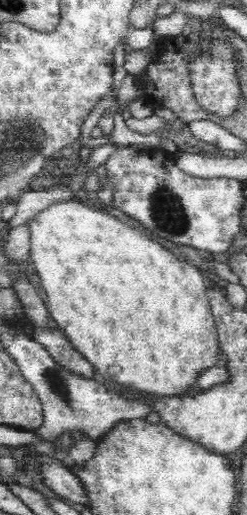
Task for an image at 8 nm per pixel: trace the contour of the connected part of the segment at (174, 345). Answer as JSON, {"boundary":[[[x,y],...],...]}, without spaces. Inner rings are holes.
{"boundary":[[[81,199],[57,202],[43,208],[39,214],[35,214],[27,225],[30,226],[30,258],[37,269],[41,279],[42,295],[45,299],[49,318],[53,325],[60,329],[69,343],[96,368],[98,378],[105,381],[131,387],[142,394],[150,393],[158,397],[179,398],[193,396],[197,393],[195,378],[205,370],[219,366],[221,354],[218,343],[218,331],[211,312],[209,298],[207,298],[205,280],[202,267],[193,265],[189,260],[177,258],[171,252],[157,242],[149,239],[143,233],[129,227],[117,217],[109,215],[102,210],[91,209],[91,204]]]}

